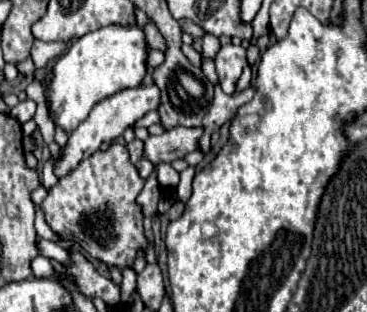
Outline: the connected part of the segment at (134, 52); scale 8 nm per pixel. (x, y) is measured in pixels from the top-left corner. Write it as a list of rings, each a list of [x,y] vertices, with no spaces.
[[[107,25],[77,39],[71,49],[55,63],[55,79],[49,85],[49,97],[55,103],[55,123],[65,131],[75,129],[93,105],[117,91],[139,87],[147,75],[149,47],[145,31],[139,25]]]

